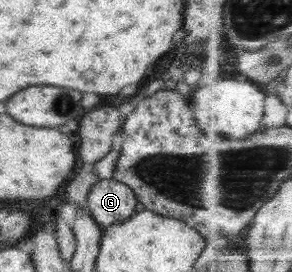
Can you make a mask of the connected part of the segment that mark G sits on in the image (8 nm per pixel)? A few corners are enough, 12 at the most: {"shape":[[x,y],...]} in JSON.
{"shape":[[99,179],[86,207],[102,229],[135,213],[134,191]]}

